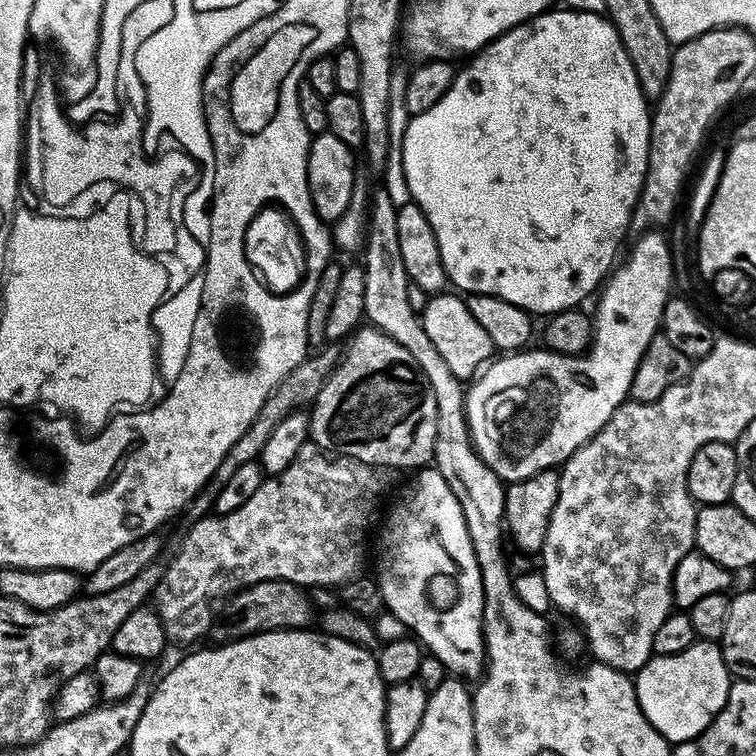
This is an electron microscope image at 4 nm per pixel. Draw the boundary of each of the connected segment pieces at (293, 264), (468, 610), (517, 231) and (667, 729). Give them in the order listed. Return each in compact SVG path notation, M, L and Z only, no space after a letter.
M279 200L277 205L271 205L269 212L264 212L258 220L250 222L243 242L243 253L246 254L250 270L255 270L270 288L278 292L300 292L300 288L308 284L308 272L312 272L312 268L308 268L308 236L304 236L304 224L296 220L296 214L292 213L292 209L286 210L282 207L282 203L284 200Z
M426 466L415 476L416 482L401 496L386 518L380 538L376 581L382 590L385 609L395 614L405 629L442 662L447 673L464 680L476 680L487 668L483 634L484 591L477 555L466 530L462 506L442 474L435 467Z
M556 11L543 12L525 24L514 26L475 53L469 59L472 61L468 68L461 67L457 71L450 90L446 90L446 94L442 94L442 98L426 110L426 114L418 114L407 121L404 149L400 152L404 180L412 195L409 196L411 203L418 205L422 214L426 214L434 230L434 238L438 238L438 250L442 254L442 266L448 275L449 285L453 289L461 288L456 290L464 294L490 294L506 298L506 302L514 302L514 306L533 314L564 312L567 308L583 305L580 303L592 291L595 293L613 271L617 263L616 251L624 235L629 235L632 211L644 185L648 169L648 136L652 132L649 101L645 100L638 86L634 66L611 20L598 12Z
M716 642L691 644L682 654L653 655L652 659L635 673L634 683L640 709L650 723L673 745L700 736L724 709L728 697L730 673Z

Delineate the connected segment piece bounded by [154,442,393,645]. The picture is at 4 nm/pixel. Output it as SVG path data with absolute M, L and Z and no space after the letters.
M309 442L304 445L304 449L298 454L296 461L290 466L286 466L286 470L282 470L282 474L268 476L264 479L262 486L258 486L258 490L254 490L250 502L238 506L238 510L234 510L230 514L222 514L221 516L209 514L197 519L193 523L196 525L189 530L188 537L185 538L184 545L180 548L180 553L173 558L172 565L169 563L165 567L162 582L158 582L154 593L154 607L156 613L160 615L160 621L164 624L169 641L173 645L192 644L199 636L207 637L214 623L212 607L216 603L219 605L225 598L231 598L236 593L241 592L242 589L254 586L258 582L289 580L301 586L339 586L346 583L347 580L352 580L355 576L361 575L363 568L360 567L364 564L364 543L367 542L368 531L371 530L372 523L376 520L376 511L380 508L380 496L387 494L388 487L392 484L392 476L393 473L387 468L376 468L372 464L352 460L349 456L329 455L329 453Z

